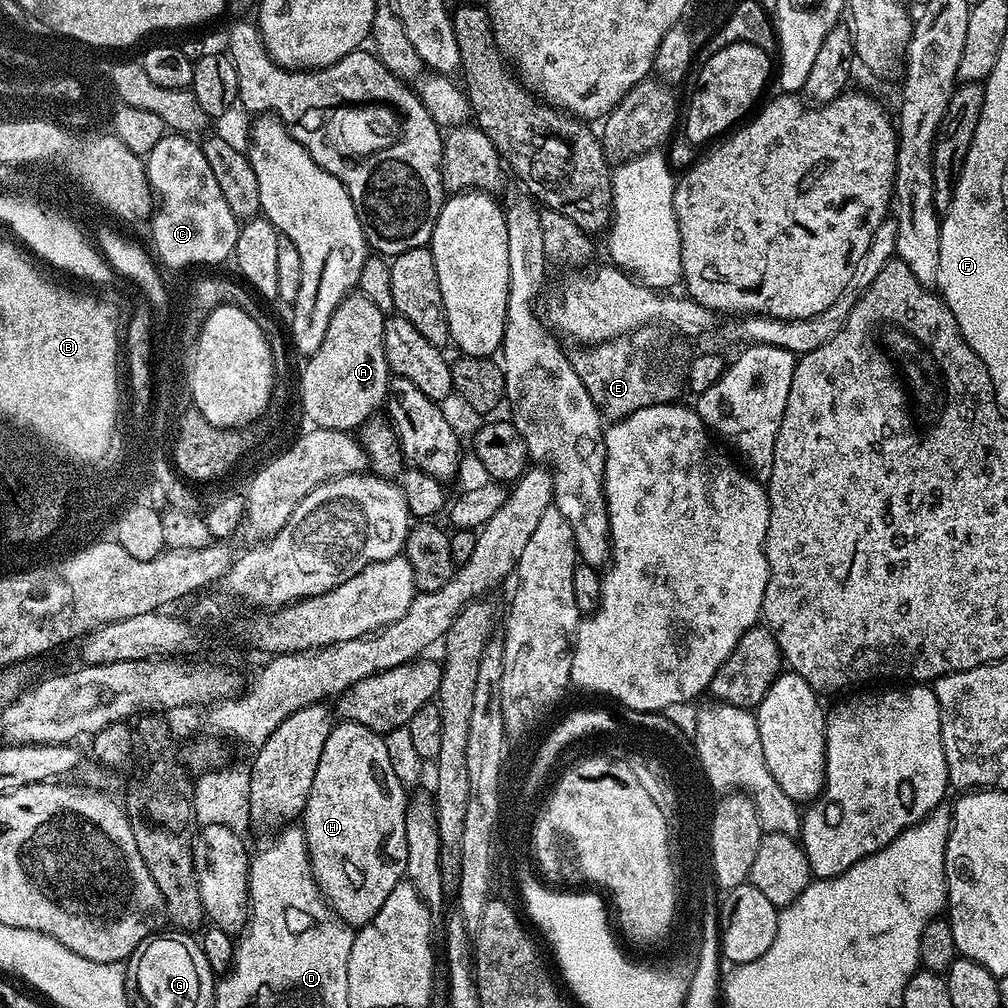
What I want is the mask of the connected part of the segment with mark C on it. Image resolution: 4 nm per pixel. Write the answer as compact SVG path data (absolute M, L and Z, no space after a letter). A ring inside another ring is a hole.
M166 134L150 150L146 157L148 181L153 193L158 197L158 210L150 217L152 224L151 251L155 259L165 268L188 268L191 264L220 264L231 257L236 250L241 221L230 214L230 206L226 206L226 198L222 198L222 186L214 182L214 170L210 170L210 162L206 162L206 154L202 154L199 143L195 139L179 134Z

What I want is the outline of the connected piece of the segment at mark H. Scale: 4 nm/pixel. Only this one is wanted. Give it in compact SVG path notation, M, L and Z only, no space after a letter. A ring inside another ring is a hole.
M344 720L337 723L331 730L324 743L322 758L318 762L318 768L314 773L313 786L310 787L309 800L305 804L302 815L302 827L304 830L304 841L308 847L308 856L312 860L312 873L316 879L316 885L324 895L328 905L334 912L348 923L353 929L359 930L372 919L378 910L382 910L382 902L390 898L390 890L394 886L402 883L406 876L406 810L408 809L408 800L406 799L406 786L394 774L394 766L390 766L390 754L386 754L386 742L384 736L379 732L370 730L366 726L356 724L353 720Z

